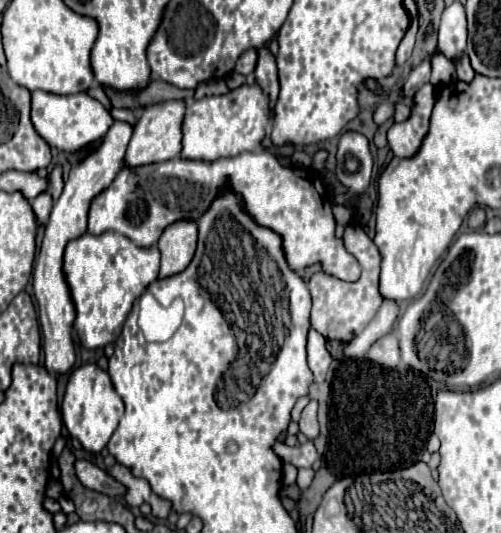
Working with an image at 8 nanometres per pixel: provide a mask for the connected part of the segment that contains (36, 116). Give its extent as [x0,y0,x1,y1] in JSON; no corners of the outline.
[31,91,113,151]

